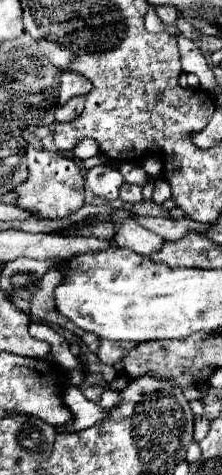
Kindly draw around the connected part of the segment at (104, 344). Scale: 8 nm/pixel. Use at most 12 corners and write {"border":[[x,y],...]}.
{"border":[[100,341],[96,357],[114,365],[130,349],[130,343]]}

